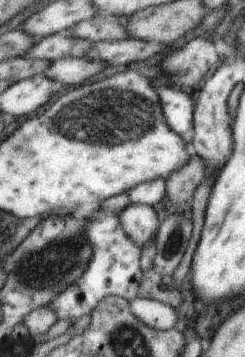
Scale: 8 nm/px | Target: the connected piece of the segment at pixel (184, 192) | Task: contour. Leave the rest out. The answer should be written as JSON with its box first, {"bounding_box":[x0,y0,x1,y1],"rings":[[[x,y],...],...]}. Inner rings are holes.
{"bounding_box":[165,153,205,205],"rings":[[[196,153],[177,172],[171,173],[165,182],[165,195],[172,205],[191,204],[196,187],[205,177],[205,165]]]}

